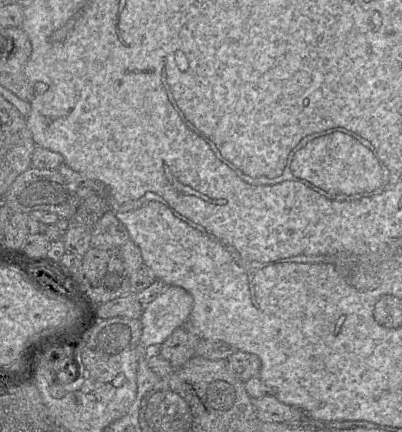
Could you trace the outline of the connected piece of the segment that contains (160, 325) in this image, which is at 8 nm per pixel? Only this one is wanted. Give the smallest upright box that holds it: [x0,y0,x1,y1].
[140,286,193,352]

